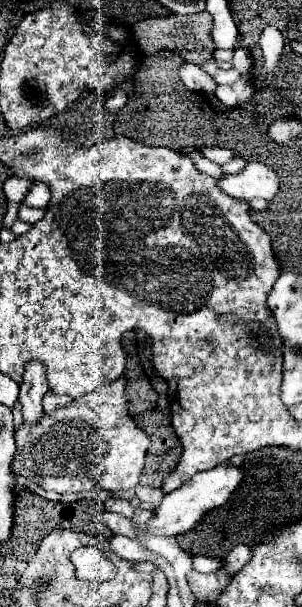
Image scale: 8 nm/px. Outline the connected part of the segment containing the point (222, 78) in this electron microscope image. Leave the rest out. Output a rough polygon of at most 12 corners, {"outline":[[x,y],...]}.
{"outline":[[219,70],[213,74],[217,84],[233,84],[241,76],[237,70]]}

